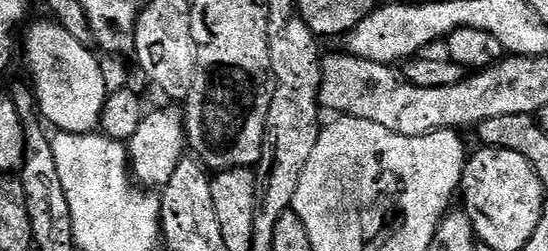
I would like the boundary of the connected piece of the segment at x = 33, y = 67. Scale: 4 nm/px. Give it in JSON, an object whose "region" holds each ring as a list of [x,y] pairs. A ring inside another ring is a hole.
{"region":[[[32,22],[21,31],[20,50],[26,53],[29,81],[37,98],[37,113],[47,123],[50,121],[55,131],[64,134],[95,133],[107,98],[99,55],[87,43],[71,36],[58,22]]]}

